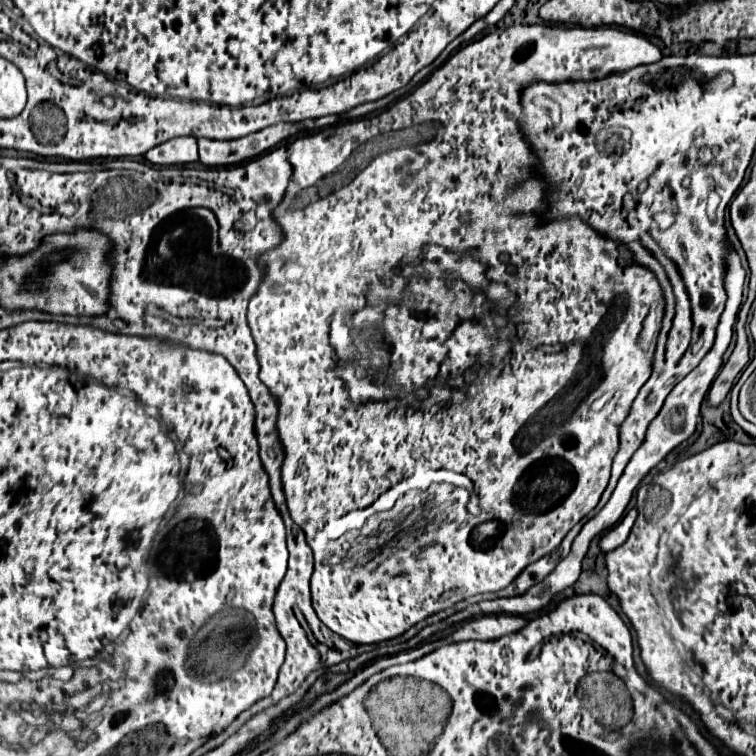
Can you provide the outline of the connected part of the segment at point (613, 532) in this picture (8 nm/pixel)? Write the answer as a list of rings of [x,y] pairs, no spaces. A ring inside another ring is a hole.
[[[630,509],[620,523],[616,523],[610,531],[606,531],[606,533],[602,535],[602,539],[600,539],[600,543],[598,543],[602,553],[608,553],[608,551],[620,547],[620,545],[628,539],[630,529],[632,529],[632,525],[634,525],[634,521],[636,521],[636,515],[638,515],[636,509]]]

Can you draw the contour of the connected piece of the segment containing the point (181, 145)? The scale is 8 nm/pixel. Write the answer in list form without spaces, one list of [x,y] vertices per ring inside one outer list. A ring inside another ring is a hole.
[[[176,137],[172,141],[166,141],[164,145],[156,145],[144,155],[150,163],[154,165],[184,165],[184,163],[194,163],[198,161],[198,143],[194,137]]]

